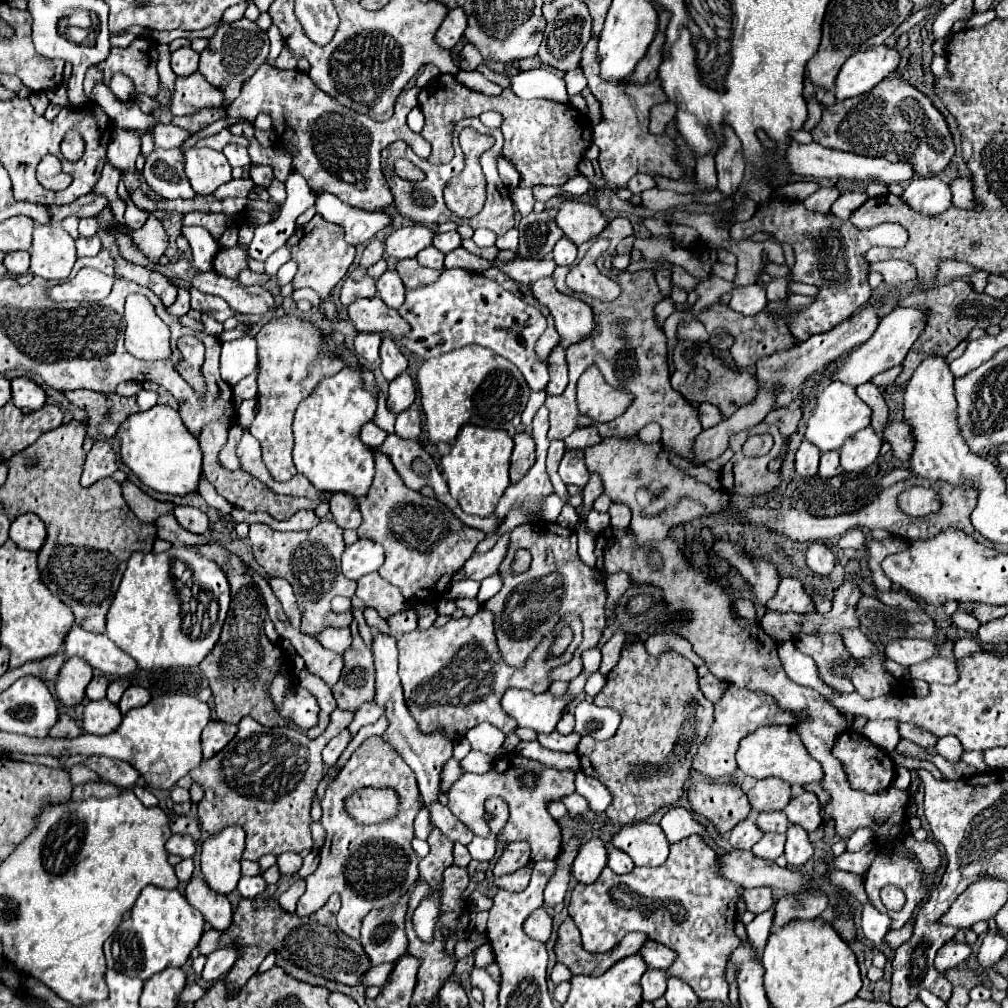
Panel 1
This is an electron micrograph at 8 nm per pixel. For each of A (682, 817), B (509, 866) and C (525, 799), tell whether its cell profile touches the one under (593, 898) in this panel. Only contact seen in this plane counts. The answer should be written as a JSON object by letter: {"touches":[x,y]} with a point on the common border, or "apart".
{"A":{"touches":[686,837]},"B":"apart","C":"apart"}

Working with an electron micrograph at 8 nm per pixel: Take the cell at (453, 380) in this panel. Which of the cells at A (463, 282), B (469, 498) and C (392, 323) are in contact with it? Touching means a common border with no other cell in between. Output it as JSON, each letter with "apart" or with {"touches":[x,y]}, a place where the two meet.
{"A":{"touches":[488,349]},"B":{"touches":[481,426]},"C":"apart"}

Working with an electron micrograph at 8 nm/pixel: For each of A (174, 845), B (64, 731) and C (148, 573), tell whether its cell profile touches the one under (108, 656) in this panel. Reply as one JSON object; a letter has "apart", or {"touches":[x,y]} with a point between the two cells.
{"A":"apart","B":"apart","C":{"touches":[121,649]}}

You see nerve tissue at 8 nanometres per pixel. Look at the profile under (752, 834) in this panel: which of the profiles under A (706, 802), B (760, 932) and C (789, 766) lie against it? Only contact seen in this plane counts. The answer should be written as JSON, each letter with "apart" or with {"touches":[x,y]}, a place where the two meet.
{"A":{"touches":[738,823]},"B":"apart","C":"apart"}

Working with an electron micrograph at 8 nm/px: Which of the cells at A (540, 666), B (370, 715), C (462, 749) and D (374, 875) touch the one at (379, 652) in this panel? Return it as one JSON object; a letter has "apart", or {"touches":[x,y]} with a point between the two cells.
{"A":{"touches":[407,705]},"B":{"touches":[380,704]},"C":{"touches":[452,748]},"D":{"touches":[406,763]}}

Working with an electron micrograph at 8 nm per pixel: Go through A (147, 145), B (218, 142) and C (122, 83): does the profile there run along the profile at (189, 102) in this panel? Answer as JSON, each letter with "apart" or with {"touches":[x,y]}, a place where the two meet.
{"A":"apart","B":"apart","C":"apart"}

